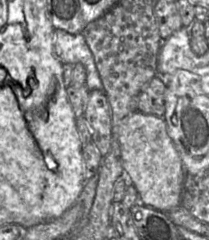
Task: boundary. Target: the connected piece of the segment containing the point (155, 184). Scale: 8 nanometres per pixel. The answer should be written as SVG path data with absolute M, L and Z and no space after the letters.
M132 113L119 128L122 166L139 193L143 205L167 213L181 205L185 169L180 155L167 132L164 117Z

